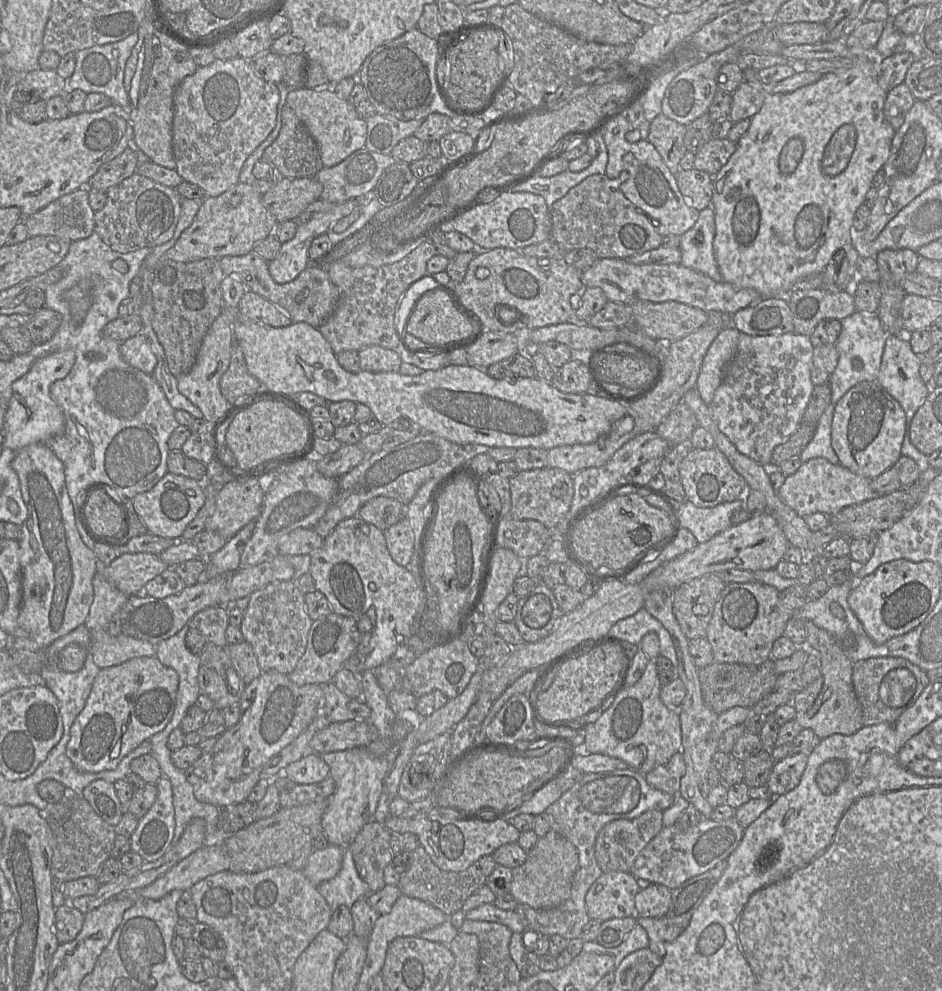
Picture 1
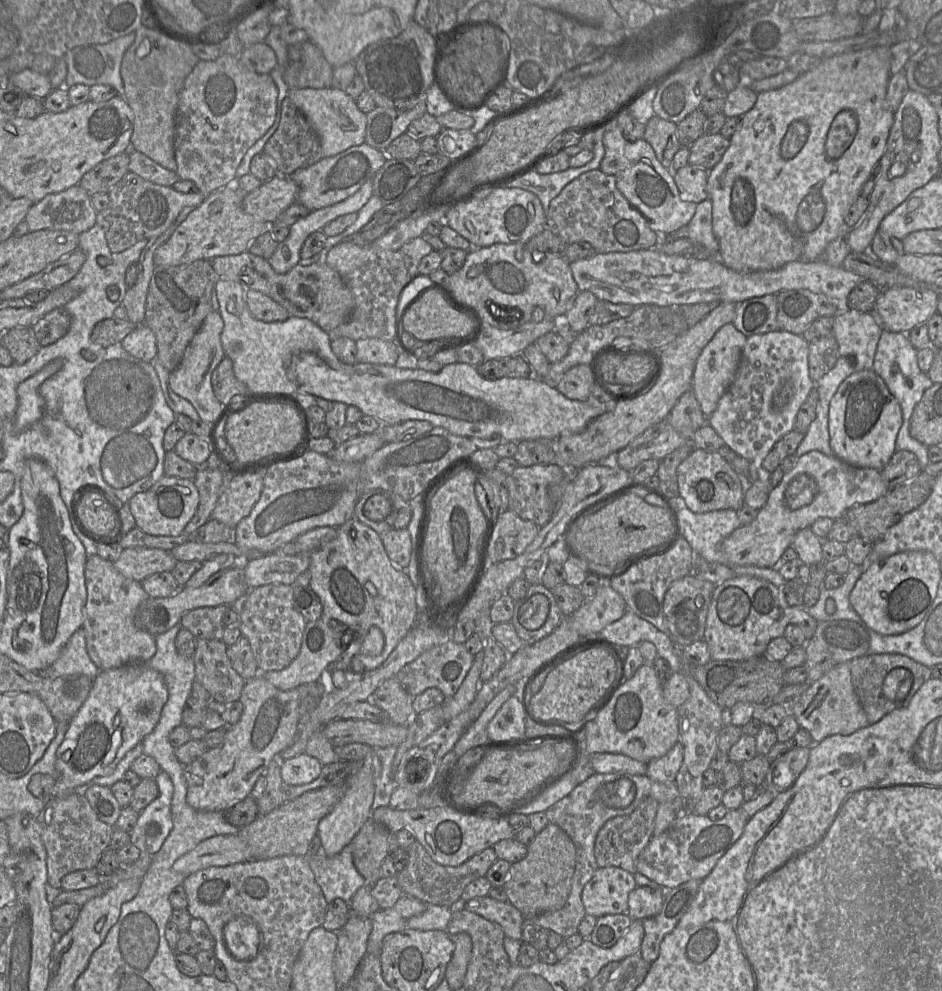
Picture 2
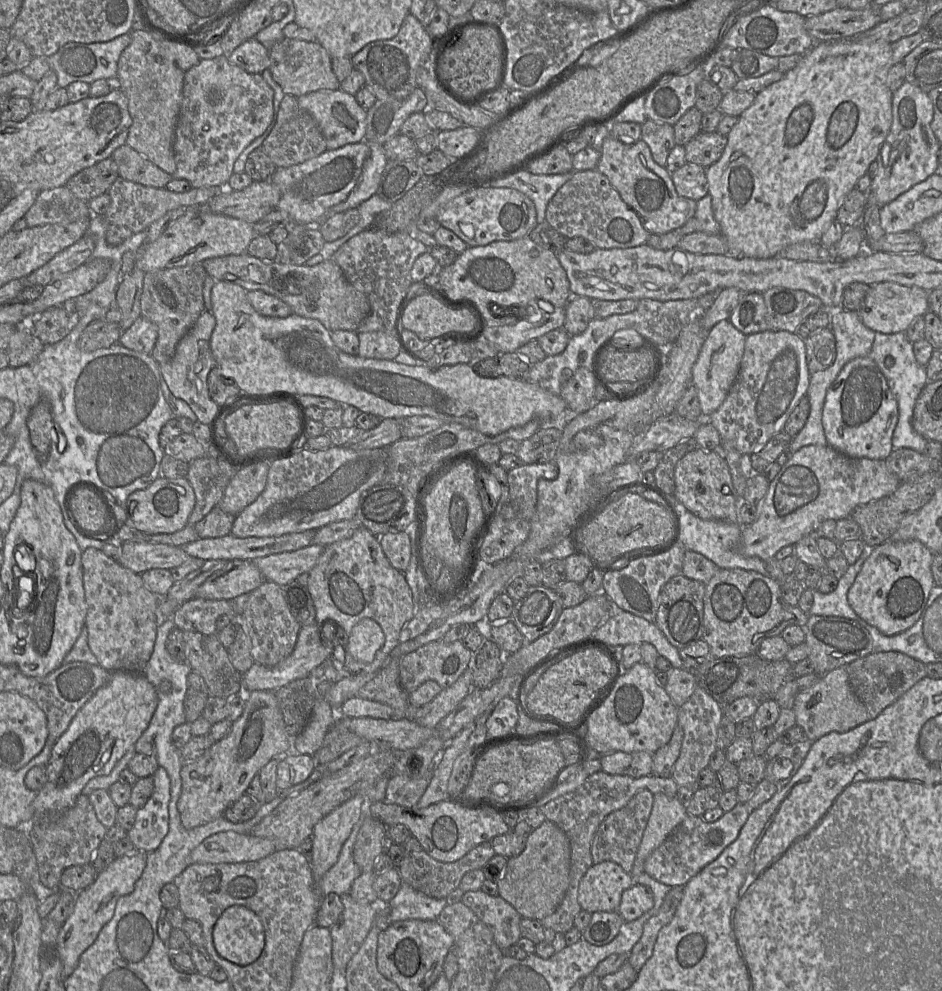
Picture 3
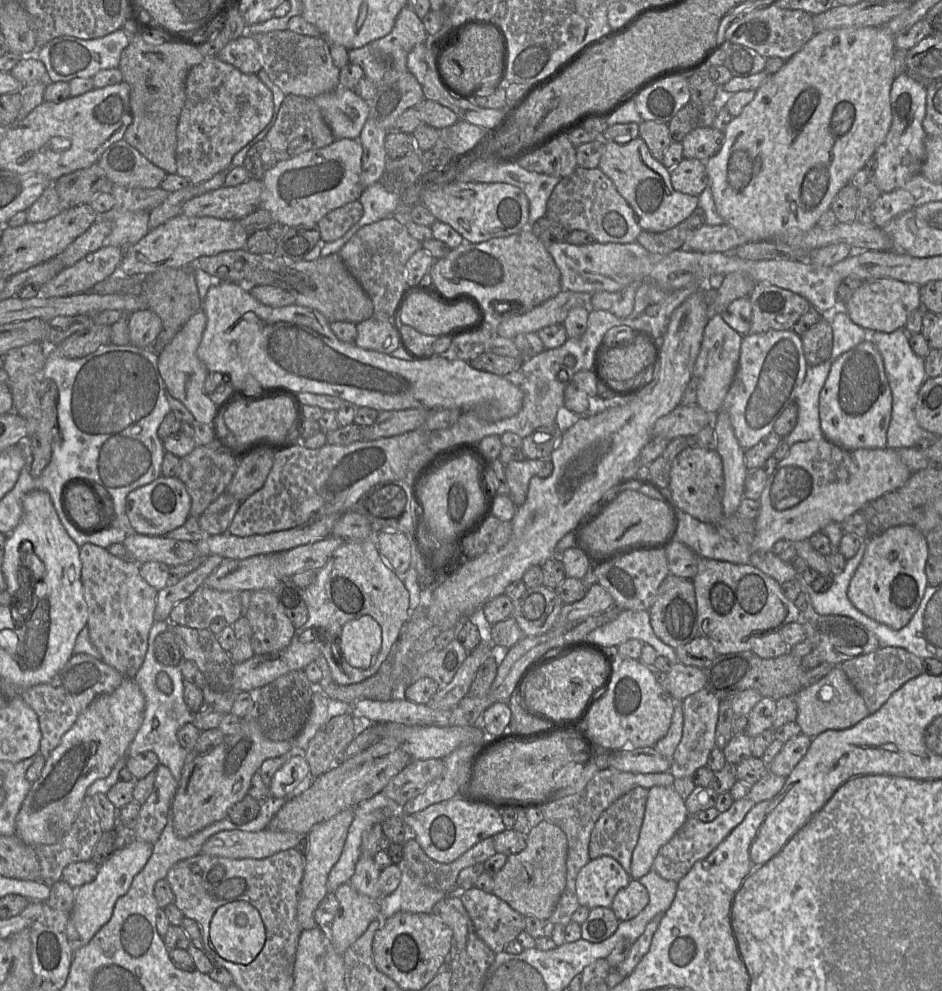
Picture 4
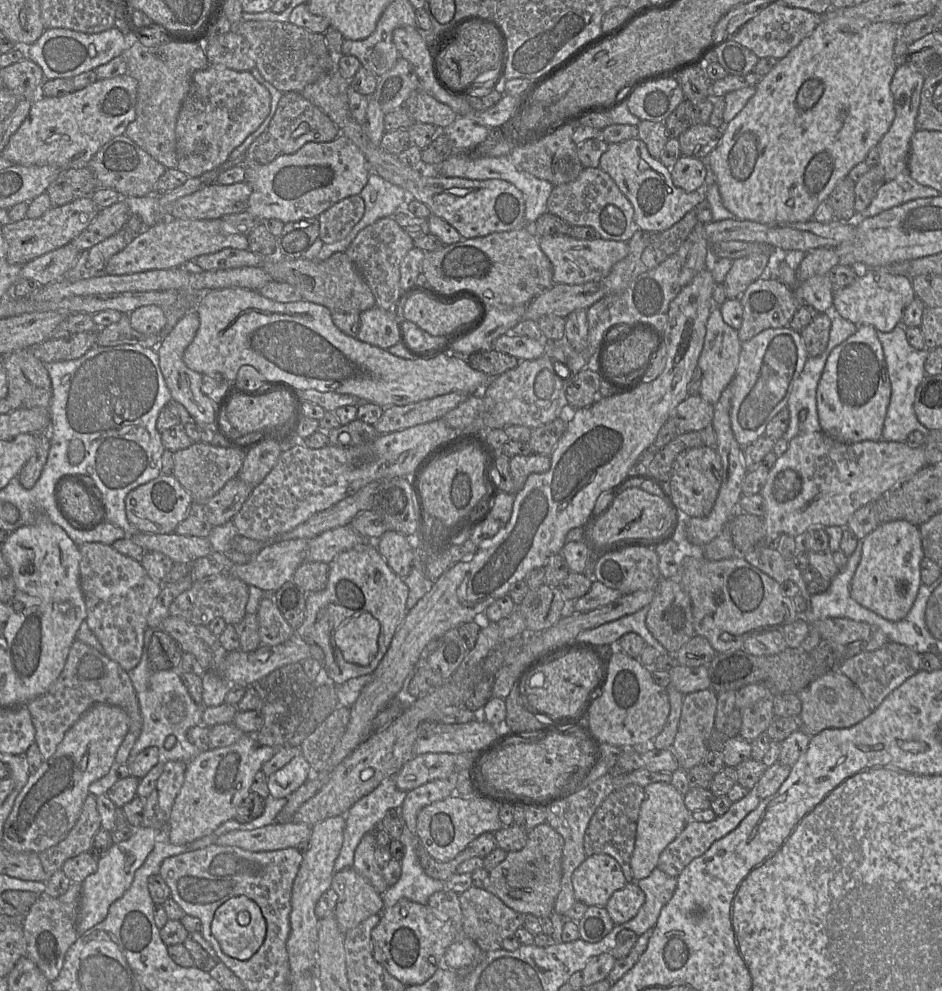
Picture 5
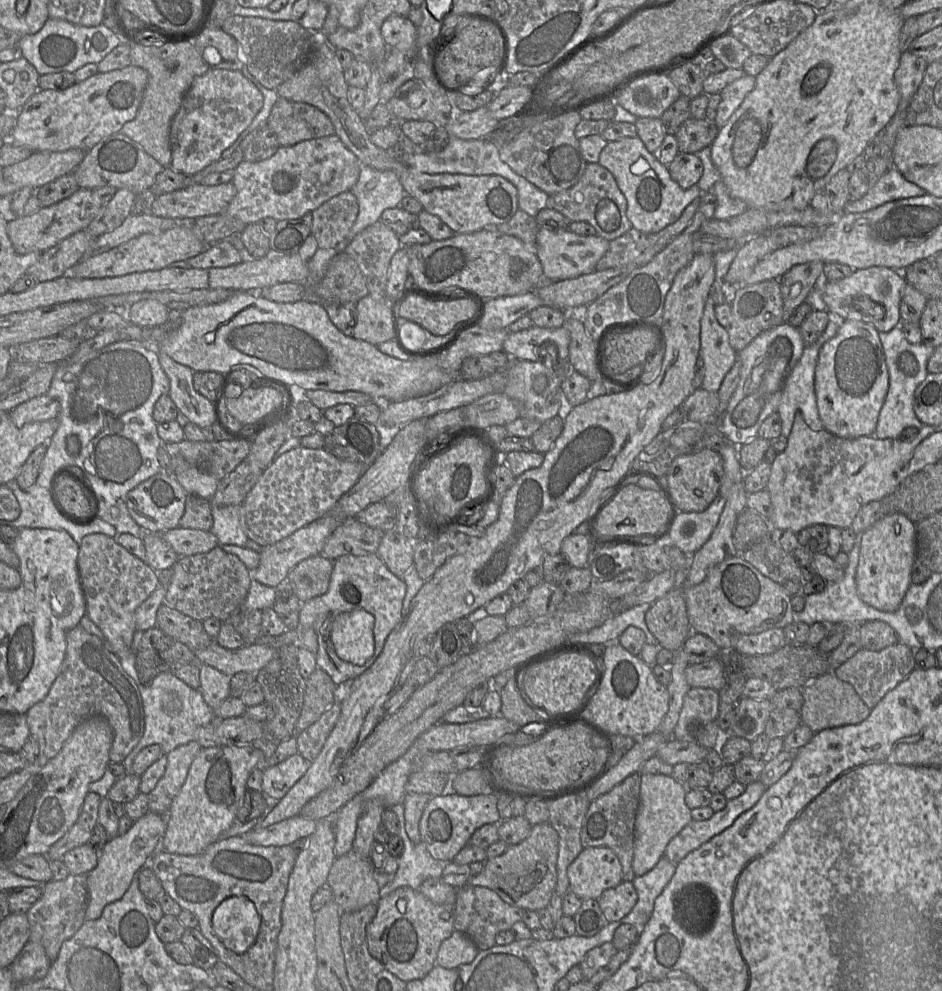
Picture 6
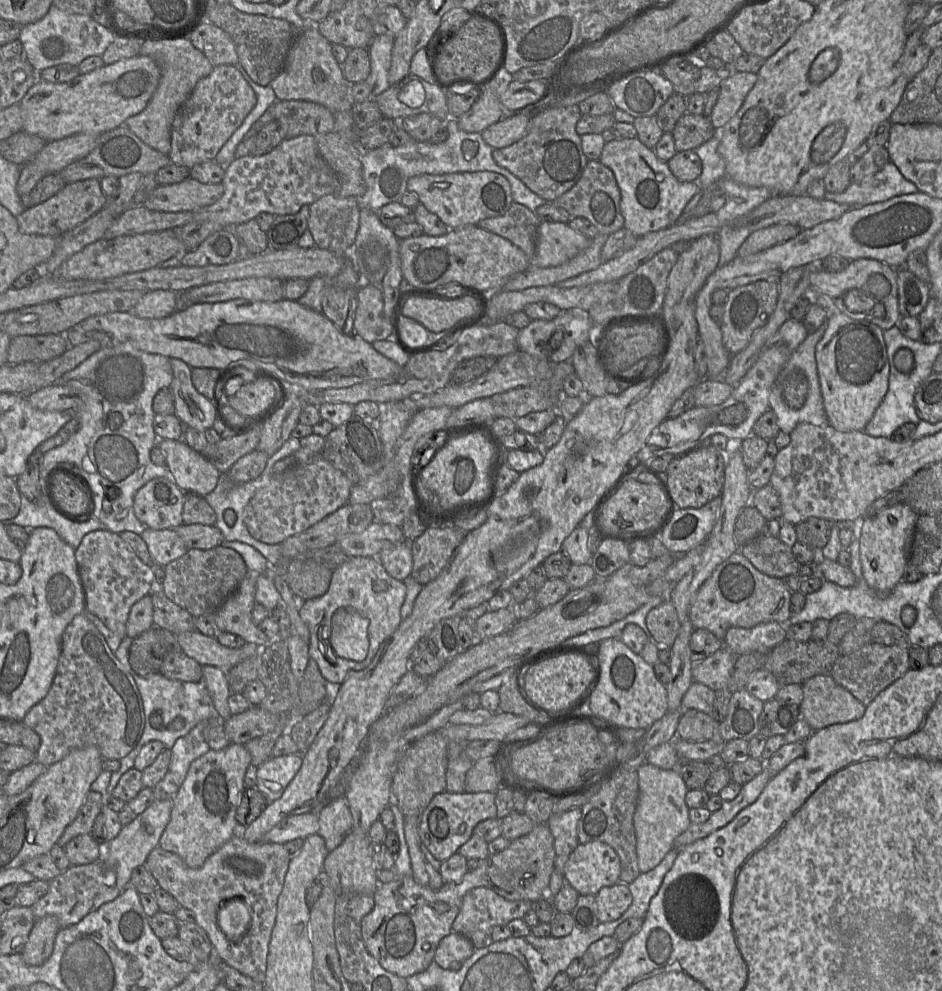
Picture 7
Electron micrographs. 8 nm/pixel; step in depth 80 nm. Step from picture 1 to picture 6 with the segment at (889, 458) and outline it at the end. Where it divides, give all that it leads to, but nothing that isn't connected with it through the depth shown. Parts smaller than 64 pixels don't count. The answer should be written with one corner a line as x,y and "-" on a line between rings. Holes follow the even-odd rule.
841,320
837,334
822,345
815,394
823,427
842,438
872,436
889,388
889,372
879,331
870,323

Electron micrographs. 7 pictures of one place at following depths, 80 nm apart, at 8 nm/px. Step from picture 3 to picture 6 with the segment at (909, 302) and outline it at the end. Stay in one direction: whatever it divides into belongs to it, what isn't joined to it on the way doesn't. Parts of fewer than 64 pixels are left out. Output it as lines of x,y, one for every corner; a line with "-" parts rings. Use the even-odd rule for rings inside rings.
872,266
864,269
857,269
849,277
836,282
822,280
816,288
821,291
828,312
832,313
835,318
870,323
875,326
879,332
889,332
902,321
900,303
906,284
907,281
903,276
902,271
883,266
-
859,295
866,295
872,301
881,304
885,309
884,317
876,318
864,312
855,310
850,302
853,297
859,297

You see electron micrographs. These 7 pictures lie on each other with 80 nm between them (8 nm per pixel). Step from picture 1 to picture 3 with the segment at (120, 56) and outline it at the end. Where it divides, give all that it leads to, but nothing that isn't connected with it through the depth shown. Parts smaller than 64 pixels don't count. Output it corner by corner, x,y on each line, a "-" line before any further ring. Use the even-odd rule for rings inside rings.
127,33
108,42
90,44
69,42
65,44
55,54
48,57
50,68
57,75
58,87
67,88
69,84
75,81
91,84
99,79
117,77
120,55
131,41
131,33

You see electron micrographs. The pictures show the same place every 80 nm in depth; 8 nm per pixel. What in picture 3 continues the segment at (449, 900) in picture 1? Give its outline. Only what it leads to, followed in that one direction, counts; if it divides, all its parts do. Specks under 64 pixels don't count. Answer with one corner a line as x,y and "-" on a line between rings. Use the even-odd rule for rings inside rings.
411,836
403,844
403,849
404,857
398,867
402,882
435,899
446,898
453,890
459,887
463,876
467,872
483,869
486,863
496,854
491,842
484,842
471,849
466,855
455,862
440,862
429,856
414,836

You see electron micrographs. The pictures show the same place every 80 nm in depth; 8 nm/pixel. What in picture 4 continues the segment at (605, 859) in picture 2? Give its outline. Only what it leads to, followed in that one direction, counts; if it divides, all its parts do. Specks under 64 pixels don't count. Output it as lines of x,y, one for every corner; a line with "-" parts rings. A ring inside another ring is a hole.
636,787
614,801
599,817
590,835
589,857
610,856
631,875
631,859
637,844
647,803
649,789

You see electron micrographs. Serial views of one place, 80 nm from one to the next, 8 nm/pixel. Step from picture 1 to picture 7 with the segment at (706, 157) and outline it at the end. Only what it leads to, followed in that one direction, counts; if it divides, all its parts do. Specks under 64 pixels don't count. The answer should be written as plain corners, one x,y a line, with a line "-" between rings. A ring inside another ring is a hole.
686,112
675,124
671,132
677,152
694,150
715,133
715,128
709,118

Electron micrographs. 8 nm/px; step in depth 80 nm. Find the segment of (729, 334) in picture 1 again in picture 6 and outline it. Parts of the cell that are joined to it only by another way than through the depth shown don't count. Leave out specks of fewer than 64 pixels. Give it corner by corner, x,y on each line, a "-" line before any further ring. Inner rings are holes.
711,288
700,321
699,355
705,366
705,375
701,387
707,391
718,393
724,377
737,360
738,352
729,343
727,329
722,327
715,317
715,304
712,295

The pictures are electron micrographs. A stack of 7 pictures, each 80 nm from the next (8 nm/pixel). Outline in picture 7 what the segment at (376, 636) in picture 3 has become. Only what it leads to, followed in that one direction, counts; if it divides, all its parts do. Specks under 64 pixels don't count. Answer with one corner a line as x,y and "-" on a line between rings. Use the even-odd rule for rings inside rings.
340,609
331,618
330,643
337,656
363,661
369,651
369,619
352,609

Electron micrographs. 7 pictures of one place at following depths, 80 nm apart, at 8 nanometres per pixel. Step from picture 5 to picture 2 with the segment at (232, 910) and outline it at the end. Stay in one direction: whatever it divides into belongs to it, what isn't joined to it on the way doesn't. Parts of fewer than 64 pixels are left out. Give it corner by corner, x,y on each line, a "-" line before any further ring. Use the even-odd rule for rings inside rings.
240,916
229,921
223,929
223,937
229,953
239,961
250,961
258,953
260,931
249,917

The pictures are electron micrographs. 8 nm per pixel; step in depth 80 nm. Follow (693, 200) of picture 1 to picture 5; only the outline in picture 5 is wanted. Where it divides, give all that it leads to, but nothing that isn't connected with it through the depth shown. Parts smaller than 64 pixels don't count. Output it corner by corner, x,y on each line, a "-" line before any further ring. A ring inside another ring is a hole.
681,155
670,168
670,174
673,184
685,192
704,188
706,169
701,159

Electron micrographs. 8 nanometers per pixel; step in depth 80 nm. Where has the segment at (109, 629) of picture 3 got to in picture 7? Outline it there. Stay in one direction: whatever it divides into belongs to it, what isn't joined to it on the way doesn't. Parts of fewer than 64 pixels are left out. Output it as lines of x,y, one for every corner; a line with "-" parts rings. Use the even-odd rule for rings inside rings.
95,530
87,533
75,549
75,559
85,595
85,609
96,615
121,640
133,604
155,589
152,565
143,563
118,533

